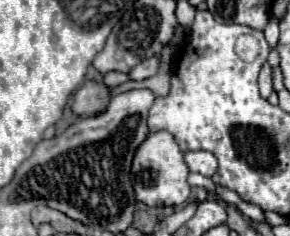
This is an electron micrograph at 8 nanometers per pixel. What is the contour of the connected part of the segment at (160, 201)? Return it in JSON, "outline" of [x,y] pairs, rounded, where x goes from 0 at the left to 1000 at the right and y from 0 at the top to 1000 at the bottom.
{"outline":[[[538,555],[503,581],[455,682],[455,758],[469,843],[510,877],[614,877],[634,869],[655,835],[648,784],[655,716],[634,682],[634,648],[621,640],[607,589],[579,555]]]}

